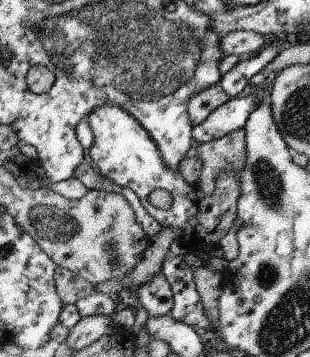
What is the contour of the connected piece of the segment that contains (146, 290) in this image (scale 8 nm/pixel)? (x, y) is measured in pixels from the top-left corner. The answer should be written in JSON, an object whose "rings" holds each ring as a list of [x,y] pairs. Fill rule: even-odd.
{"rings":[[[162,272],[157,273],[151,281],[143,283],[136,291],[141,307],[147,310],[150,317],[163,317],[170,313],[174,305],[173,292]]]}

